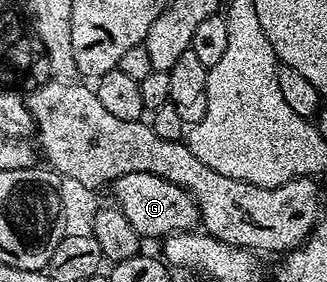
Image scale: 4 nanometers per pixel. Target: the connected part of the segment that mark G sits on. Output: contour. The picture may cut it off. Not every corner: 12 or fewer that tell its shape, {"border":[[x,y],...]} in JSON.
{"border":[[122,174],[115,203],[141,238],[187,232],[200,211],[154,174]]}

